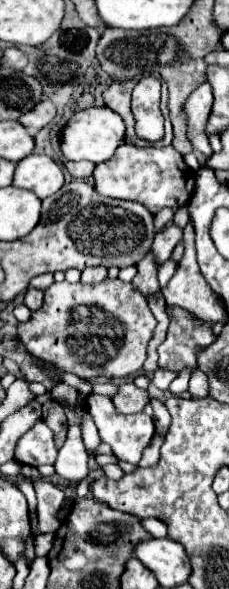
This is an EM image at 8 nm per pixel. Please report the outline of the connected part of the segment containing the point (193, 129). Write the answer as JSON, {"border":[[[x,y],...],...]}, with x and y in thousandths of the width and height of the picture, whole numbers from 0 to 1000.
{"border":[[[882,141],[830,165],[821,165],[821,236],[838,239],[847,253],[891,260],[900,267],[926,267],[926,250],[908,243],[908,233],[891,229],[891,209],[908,205],[908,195],[926,188],[926,148],[917,141]]]}

